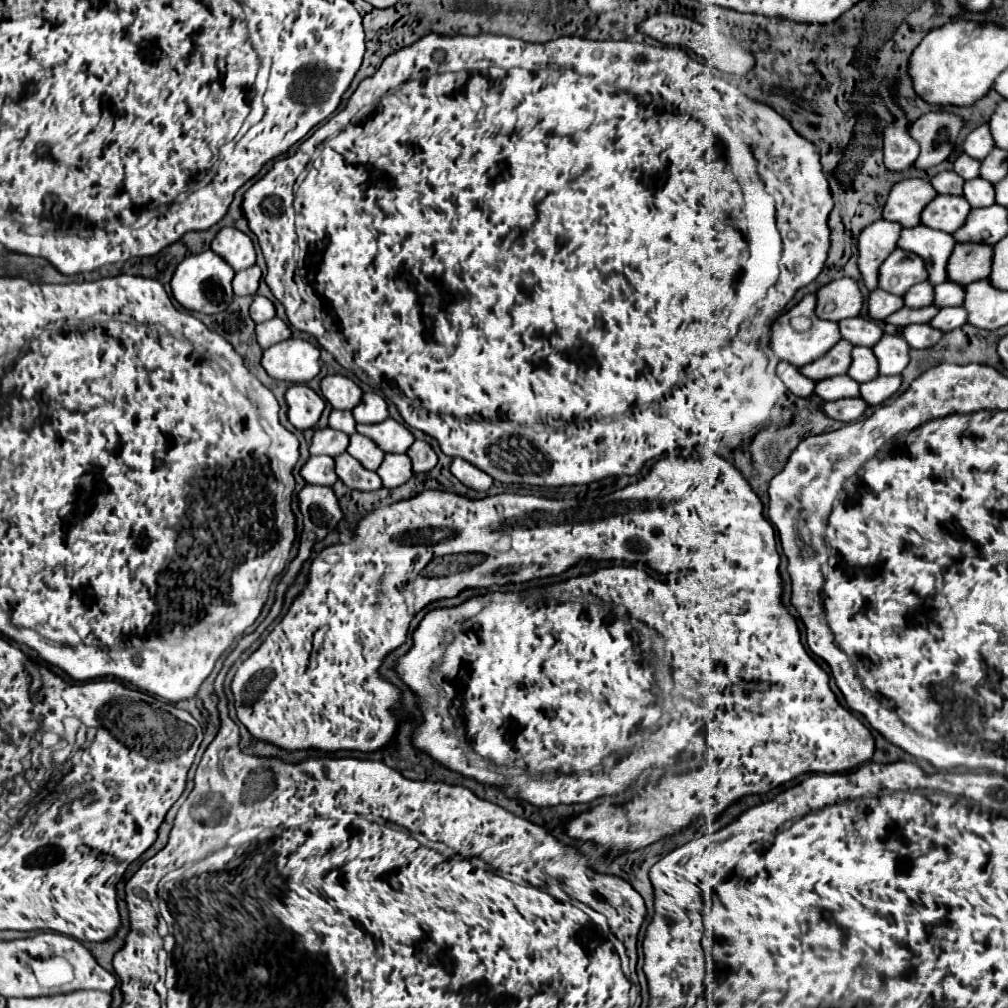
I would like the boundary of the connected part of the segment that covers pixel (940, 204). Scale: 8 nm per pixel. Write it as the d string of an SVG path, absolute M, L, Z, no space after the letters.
M936 195L932 203L928 203L922 211L922 223L934 229L954 233L964 225L964 219L968 217L970 209L972 207L966 203L964 197Z

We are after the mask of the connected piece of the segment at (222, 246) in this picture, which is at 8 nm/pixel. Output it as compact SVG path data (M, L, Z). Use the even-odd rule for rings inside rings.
M224 227L214 237L210 249L220 255L234 271L248 269L256 263L256 251L252 245L252 239L238 231L236 227Z

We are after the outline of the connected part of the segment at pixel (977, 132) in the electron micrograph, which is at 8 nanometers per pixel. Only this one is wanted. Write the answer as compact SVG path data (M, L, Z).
M988 123L974 129L964 141L964 153L968 153L974 159L984 159L984 155L988 155L988 151L992 151L994 147L996 145L992 143L992 133L988 131Z

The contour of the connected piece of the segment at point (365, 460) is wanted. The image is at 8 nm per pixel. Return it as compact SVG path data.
M354 433L350 435L350 445L346 449L352 457L356 457L366 469L376 471L384 459L384 451L380 451L380 447L376 447L376 443L372 443L372 439Z

